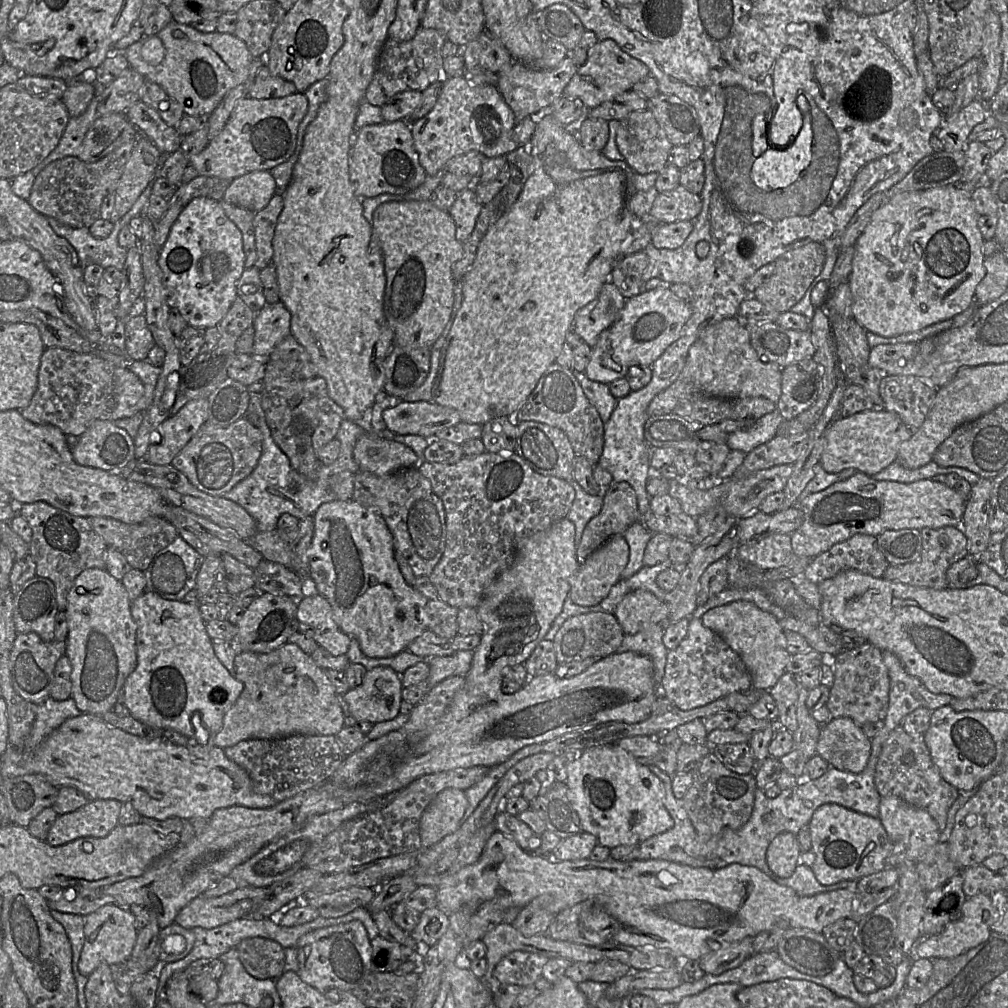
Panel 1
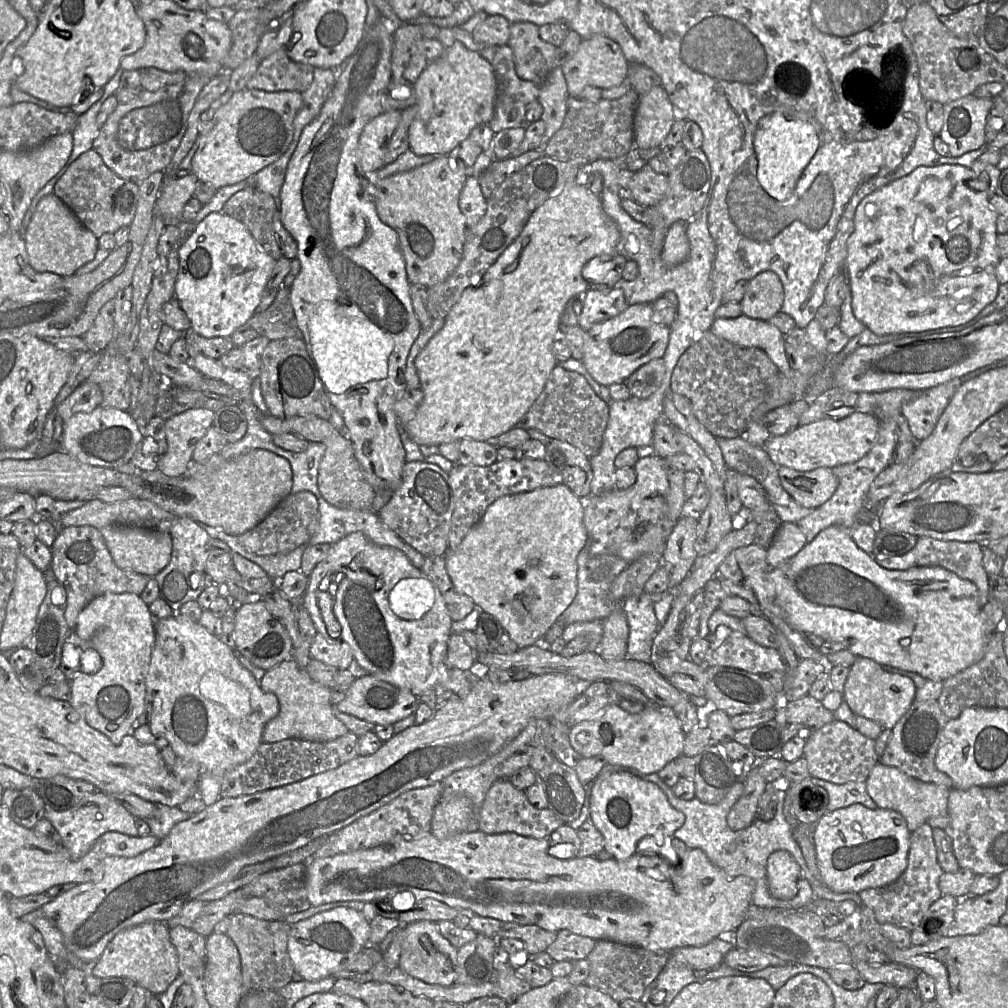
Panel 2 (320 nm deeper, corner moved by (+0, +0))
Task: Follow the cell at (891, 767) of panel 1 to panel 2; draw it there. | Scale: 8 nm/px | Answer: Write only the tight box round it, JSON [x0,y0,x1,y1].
[879,700,953,790]

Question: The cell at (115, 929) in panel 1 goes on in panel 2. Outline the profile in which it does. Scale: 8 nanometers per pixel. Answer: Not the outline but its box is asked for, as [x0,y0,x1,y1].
[93,921,180,995]

